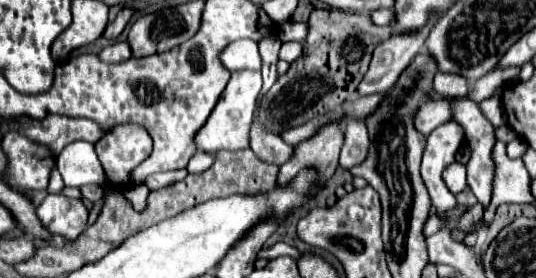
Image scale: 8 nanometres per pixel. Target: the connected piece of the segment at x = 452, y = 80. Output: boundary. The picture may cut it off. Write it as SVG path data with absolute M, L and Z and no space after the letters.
M438 72L434 78L434 90L444 98L464 96L464 94L468 94L468 82L464 78L460 78L460 74Z

